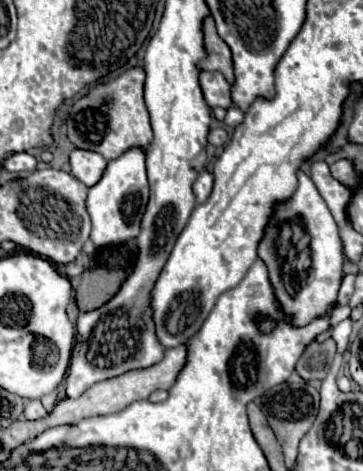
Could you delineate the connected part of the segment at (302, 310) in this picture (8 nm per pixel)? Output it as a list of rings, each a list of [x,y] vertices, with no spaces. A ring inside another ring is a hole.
[[[299,171],[299,187],[295,195],[287,203],[275,207],[265,237],[259,243],[259,257],[267,263],[269,279],[277,293],[277,299],[281,301],[281,305],[285,305],[285,311],[293,315],[295,325],[307,325],[313,317],[325,313],[329,305],[337,303],[337,291],[343,279],[343,241],[339,237],[339,227],[325,199],[317,191],[315,183],[303,171]]]

